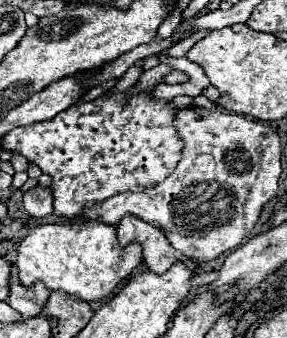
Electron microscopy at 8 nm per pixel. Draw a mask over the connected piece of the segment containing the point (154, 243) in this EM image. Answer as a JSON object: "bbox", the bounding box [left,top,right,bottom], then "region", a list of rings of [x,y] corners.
{"bbox":[117,216,179,274],"region":[[[131,216],[123,218],[123,222],[119,222],[119,226],[117,226],[117,238],[123,248],[133,242],[141,244],[143,262],[155,274],[163,274],[175,262],[179,262],[177,250],[173,246],[169,246],[169,240],[165,238],[165,234],[159,228],[147,224],[139,218],[131,218]]]}

